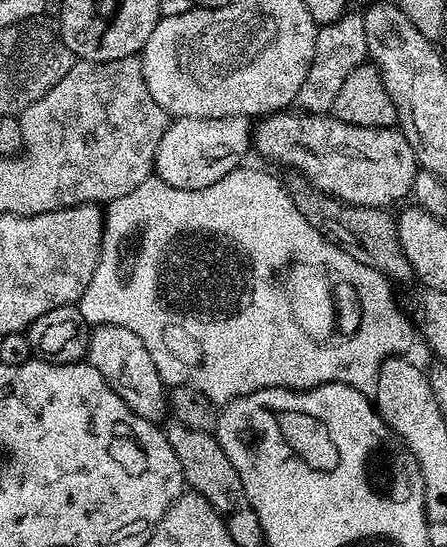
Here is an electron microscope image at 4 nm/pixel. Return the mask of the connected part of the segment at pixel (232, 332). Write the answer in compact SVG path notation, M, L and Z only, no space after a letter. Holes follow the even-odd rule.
M248 165L232 169L214 185L191 191L173 188L157 177L140 181L132 193L124 193L124 197L105 204L100 261L76 306L91 325L124 325L124 329L132 329L144 341L144 349L152 353L156 373L160 373L163 383L180 387L192 381L193 387L216 405L269 387L287 387L293 391L318 387L326 383L326 377L336 367L300 363L294 357L290 359L290 355L284 357L282 353L268 351L268 323L272 319L246 319L242 315L242 323L230 323L230 295L234 299L242 295L242 235L250 235L250 207L266 203L266 215L274 215L270 207L278 203L278 211L290 215L297 206L290 207L293 200L276 176ZM137 231L143 231L143 235L134 251L134 272L125 279L122 274L126 267L122 262L126 259L126 235Z

